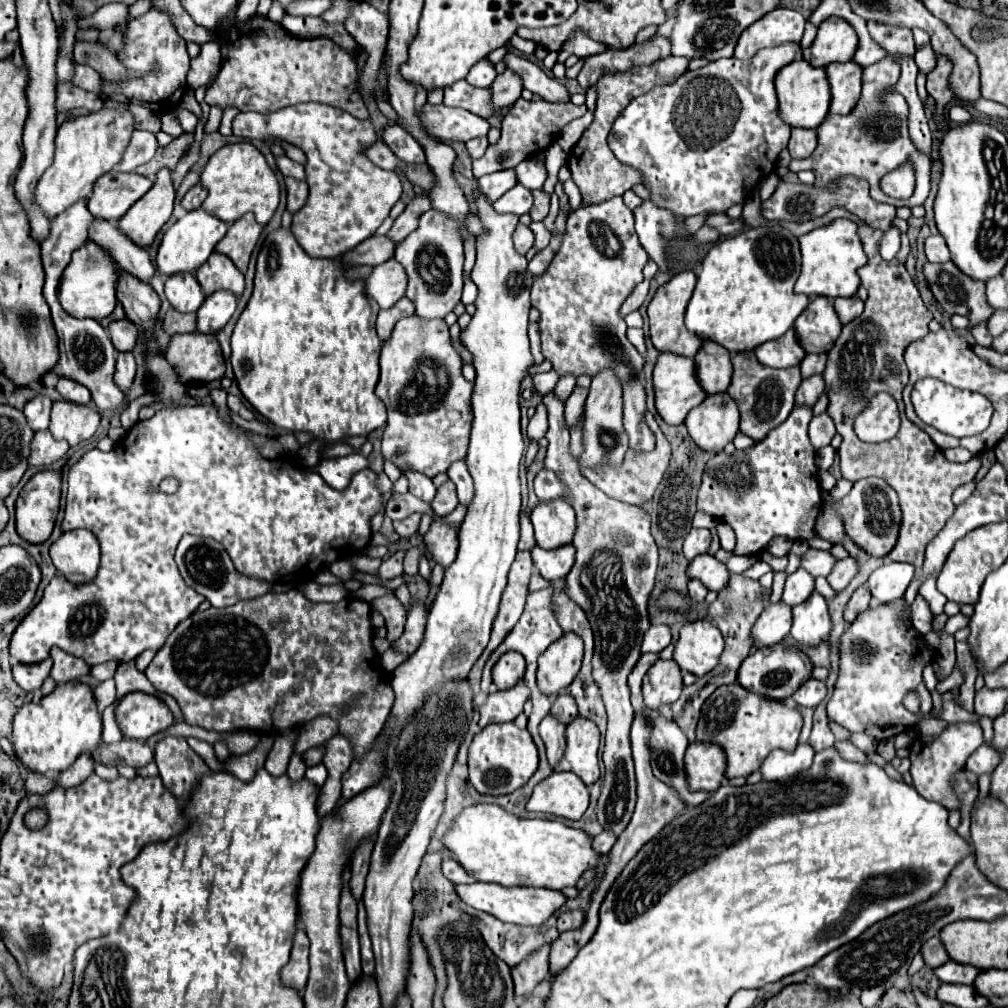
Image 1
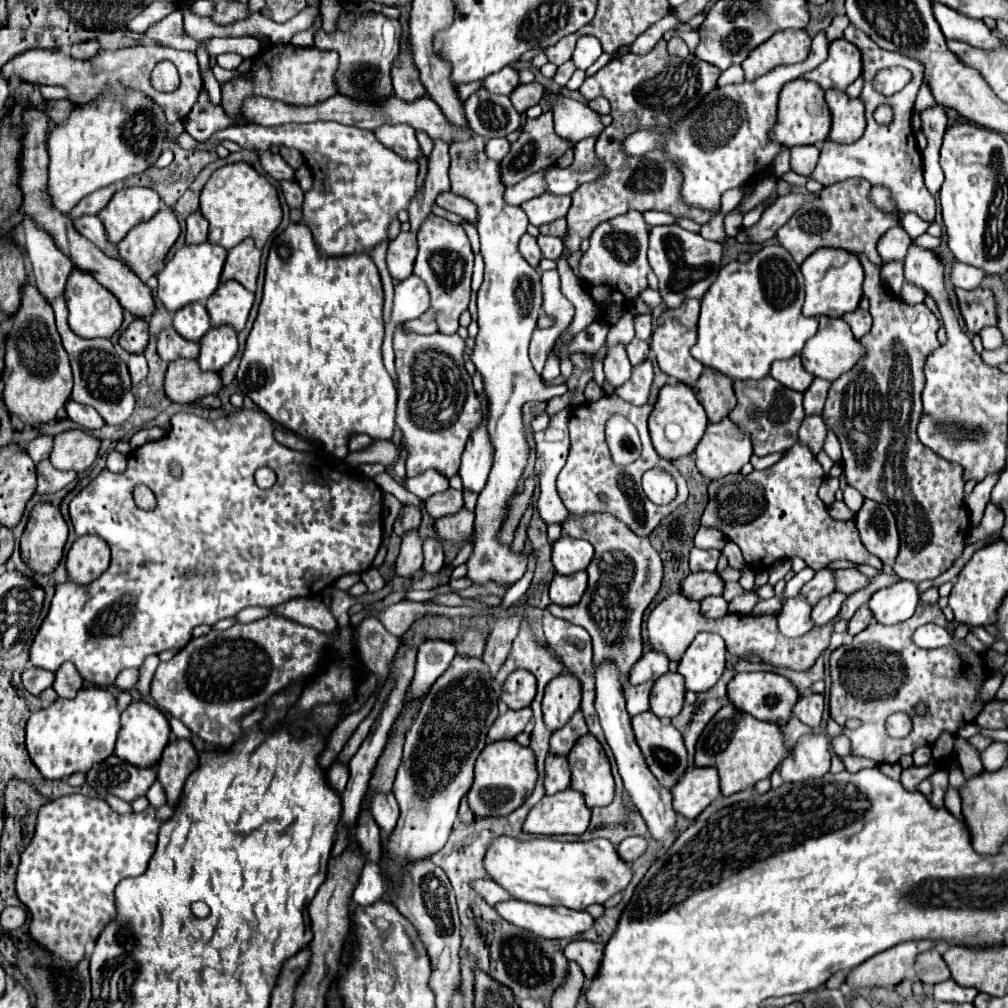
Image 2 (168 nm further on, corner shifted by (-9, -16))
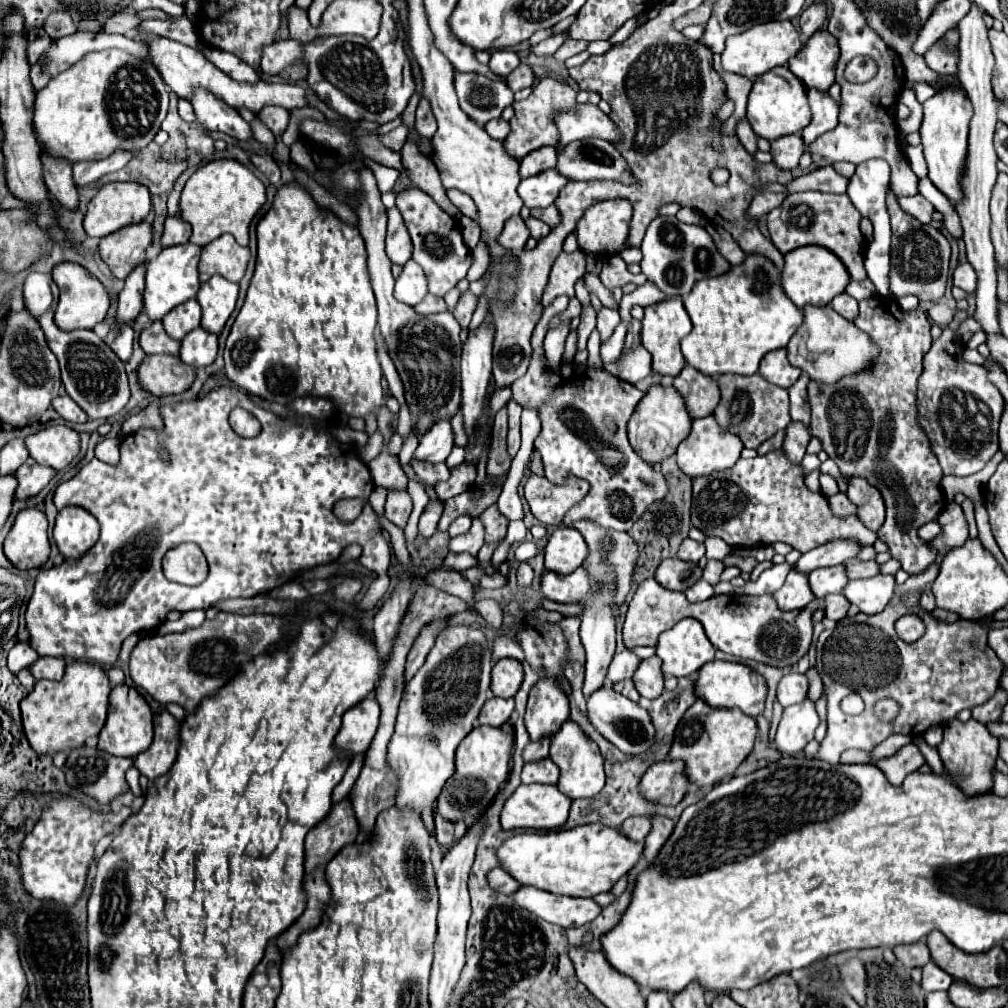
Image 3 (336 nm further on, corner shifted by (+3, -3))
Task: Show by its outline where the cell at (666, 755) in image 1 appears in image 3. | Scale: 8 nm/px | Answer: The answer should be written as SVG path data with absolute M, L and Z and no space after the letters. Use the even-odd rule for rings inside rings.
M604 685L602 689L598 689L588 697L588 719L602 737L606 737L612 745L616 745L626 755L642 755L644 751L648 751L648 747L652 747L656 739L654 737L656 729L652 725L650 713L642 709L638 703L630 701L628 697L616 693L610 685Z

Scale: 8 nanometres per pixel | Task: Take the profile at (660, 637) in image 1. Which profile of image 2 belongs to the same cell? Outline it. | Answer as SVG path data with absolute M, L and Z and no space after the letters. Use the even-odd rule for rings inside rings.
M646 652L630 670L628 674L628 686L632 684L642 684L648 680L656 680L662 674L668 672L668 656L660 652Z

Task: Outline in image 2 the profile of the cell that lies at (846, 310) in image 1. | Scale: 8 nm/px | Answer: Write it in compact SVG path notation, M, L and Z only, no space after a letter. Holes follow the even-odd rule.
M856 308L854 312L848 312L848 314L844 314L842 318L850 324L854 336L856 336L858 340L860 340L864 334L868 334L870 328L872 328L872 316L870 316L870 312L866 312L866 310L862 310L862 308Z

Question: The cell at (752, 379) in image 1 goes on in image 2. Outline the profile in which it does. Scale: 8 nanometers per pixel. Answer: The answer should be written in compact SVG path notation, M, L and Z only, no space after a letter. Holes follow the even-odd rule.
M772 376L768 380L736 380L734 392L736 392L738 404L730 412L730 420L744 434L750 434L756 456L766 456L772 452L786 452L798 442L798 428L804 420L800 392L794 392L778 384Z

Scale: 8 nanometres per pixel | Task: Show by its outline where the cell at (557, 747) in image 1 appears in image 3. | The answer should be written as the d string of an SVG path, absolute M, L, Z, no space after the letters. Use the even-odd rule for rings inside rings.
M550 757L540 759L536 763L526 763L522 769L522 783L556 785L556 781L558 781L558 767Z

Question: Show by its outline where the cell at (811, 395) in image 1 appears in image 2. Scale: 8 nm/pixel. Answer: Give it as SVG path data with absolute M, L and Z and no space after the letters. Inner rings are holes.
M806 416L804 424L800 426L800 444L808 446L812 450L812 454L818 454L824 446L824 438L826 438L828 428L824 428L824 420L822 416Z

